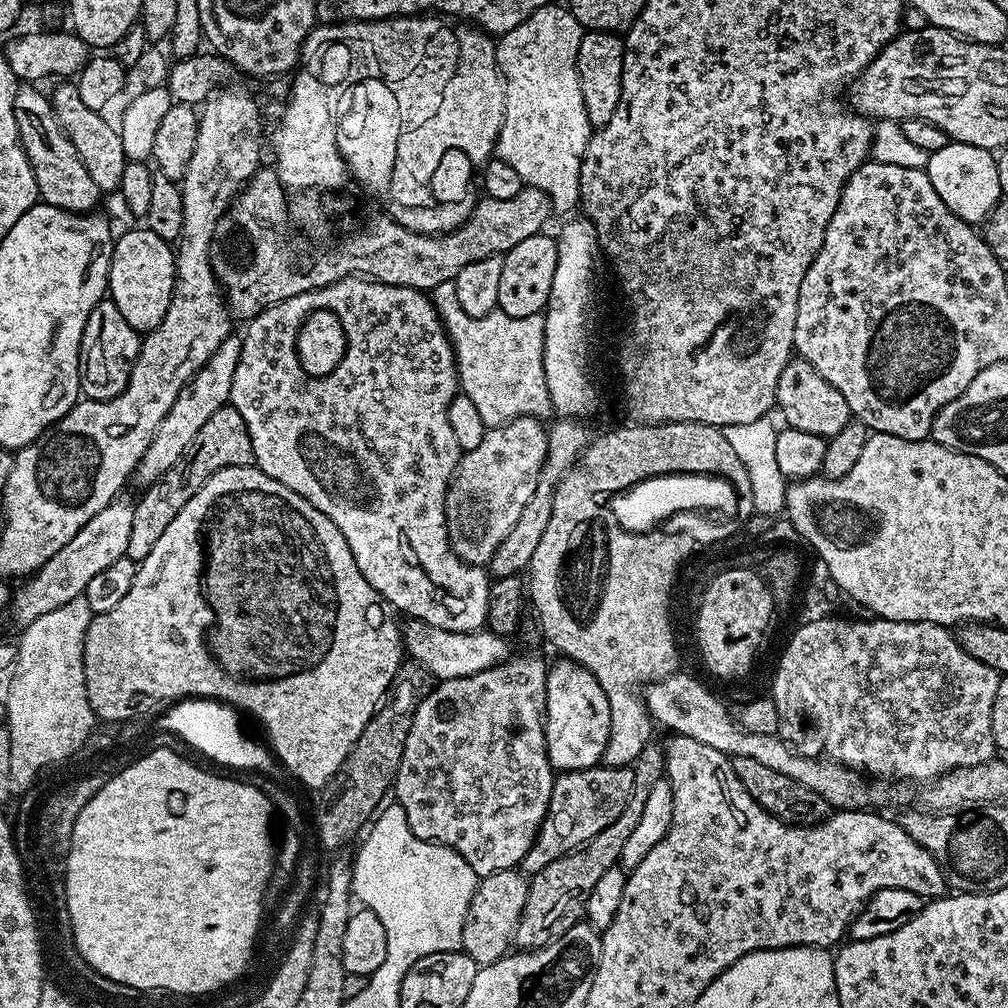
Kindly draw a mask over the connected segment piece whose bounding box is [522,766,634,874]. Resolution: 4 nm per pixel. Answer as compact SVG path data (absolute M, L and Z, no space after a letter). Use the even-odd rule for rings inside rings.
M576 767L573 772L560 772L552 781L552 793L544 820L536 831L528 853L524 855L523 871L535 873L554 862L554 858L562 858L562 854L574 850L578 845L594 838L594 834L606 830L606 826L610 826L610 822L614 822L614 818L622 814L633 790L634 774L631 767Z

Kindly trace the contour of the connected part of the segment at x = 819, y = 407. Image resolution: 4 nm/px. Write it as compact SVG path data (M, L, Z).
M799 358L789 359L788 364L782 370L778 378L778 390L776 391L776 408L784 415L783 423L794 430L804 431L806 434L816 434L825 438L831 438L853 419L850 406L846 406L846 398L810 362Z

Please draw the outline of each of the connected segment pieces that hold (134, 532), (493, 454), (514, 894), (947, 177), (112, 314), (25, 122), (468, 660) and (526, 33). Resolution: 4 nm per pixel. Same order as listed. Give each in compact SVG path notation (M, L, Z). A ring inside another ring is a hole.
M231 406L214 410L206 426L198 430L194 442L187 450L186 458L166 470L166 474L159 476L153 484L147 485L143 489L144 497L135 501L127 556L137 562L144 560L146 554L154 550L154 542L162 538L166 526L174 522L178 510L182 510L182 506L186 506L186 502L190 502L190 498L198 494L200 487L215 472L223 468L243 468L252 463L252 443L246 422L242 422L242 414L238 414L238 410Z
M519 416L499 428L488 428L482 446L464 452L448 484L448 539L468 564L487 565L502 538L510 534L518 514L538 486L548 450L548 428L537 417Z
M509 870L490 874L477 883L462 930L462 950L477 966L493 964L509 951L516 934L518 918L522 914L522 906L526 906L529 881L523 878L525 879L519 871Z
M949 142L942 150L929 155L926 171L930 186L938 190L938 198L946 202L948 209L967 224L980 226L992 207L1002 199L996 162L997 157L987 148Z
M111 298L98 301L94 310L90 310L90 318L86 318L86 330L82 334L80 343L81 393L89 400L109 400L122 394L122 390L126 390L126 386L130 382L130 370L140 353L141 339L141 333L136 332L134 326L130 326L130 322L126 322L126 318L122 318L122 310L118 310L118 306Z
M21 83L17 87L14 98L14 122L18 122L20 141L34 170L34 178L38 182L39 199L67 212L91 213L95 209L92 207L102 199L100 188L94 186L90 170L82 166L82 158L78 158L74 142L70 142L62 126L58 126L51 99L45 93L43 96L38 88L35 83Z
M409 619L407 623L402 628L405 653L415 663L422 665L437 681L473 676L509 659L509 641L493 632L487 630L478 632L442 630L442 626L430 626L426 622L413 619Z
M549 2L514 30L503 33L495 43L497 70L504 83L505 110L493 155L509 162L527 187L546 193L553 213L558 216L576 210L579 205L581 159L592 133L577 70L578 47L585 31L565 5Z

